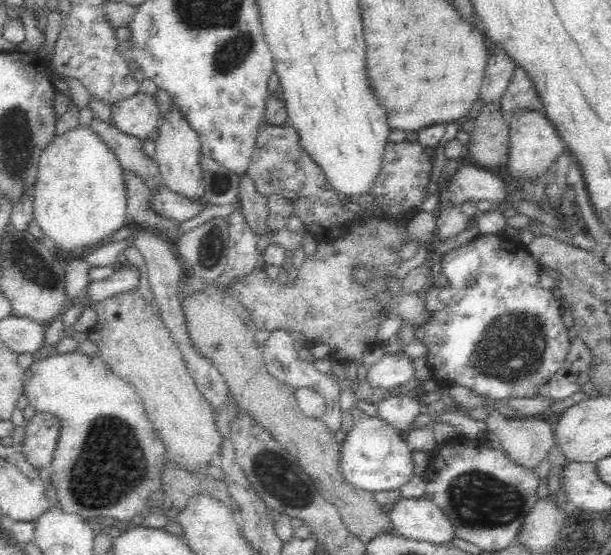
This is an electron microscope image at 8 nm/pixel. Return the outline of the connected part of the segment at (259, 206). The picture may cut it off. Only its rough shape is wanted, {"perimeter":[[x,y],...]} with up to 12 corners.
{"perimeter":[[246,171],[239,175],[244,220],[257,234],[267,227],[267,198]]}

